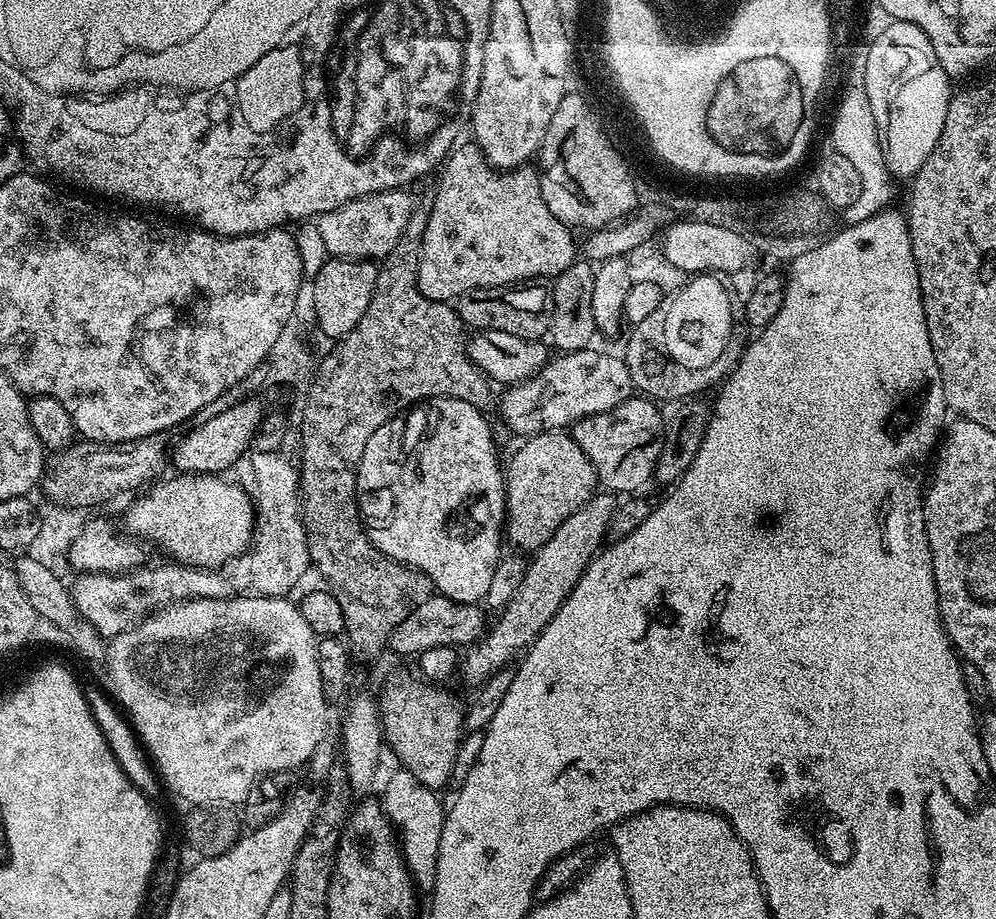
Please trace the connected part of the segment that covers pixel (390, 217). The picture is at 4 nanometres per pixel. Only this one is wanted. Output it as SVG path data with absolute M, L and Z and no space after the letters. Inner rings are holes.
M396 189L372 192L324 213L317 217L316 224L326 254L335 259L383 259L406 227L411 206L411 195L405 189Z

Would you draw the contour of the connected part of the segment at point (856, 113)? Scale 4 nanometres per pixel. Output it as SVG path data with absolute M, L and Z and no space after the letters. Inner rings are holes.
M859 65L855 68L852 76L851 87L848 88L843 108L840 108L839 119L836 120L835 133L836 144L839 145L845 156L851 157L852 163L856 165L859 177L862 178L862 194L842 210L845 225L862 222L889 207L893 203L892 183L894 183L894 177L884 161L882 146L878 142L878 134L874 126L874 114L870 110L870 102L866 98L864 66Z

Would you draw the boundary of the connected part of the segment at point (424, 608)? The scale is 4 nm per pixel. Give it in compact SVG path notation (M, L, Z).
M433 594L394 628L388 636L389 651L415 657L435 646L470 646L479 640L486 630L488 617L486 618L481 610L483 609L477 604L456 603L445 596Z

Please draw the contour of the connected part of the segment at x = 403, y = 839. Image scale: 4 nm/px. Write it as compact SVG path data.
M396 770L396 773L384 784L384 800L382 807L384 813L388 815L388 820L392 827L398 833L400 842L400 852L404 856L404 864L408 867L408 873L411 874L415 887L420 890L431 890L434 886L436 877L436 863L438 862L438 842L442 842L442 826L446 815L445 805L440 805L440 800L433 789L427 788L414 774L403 770Z

